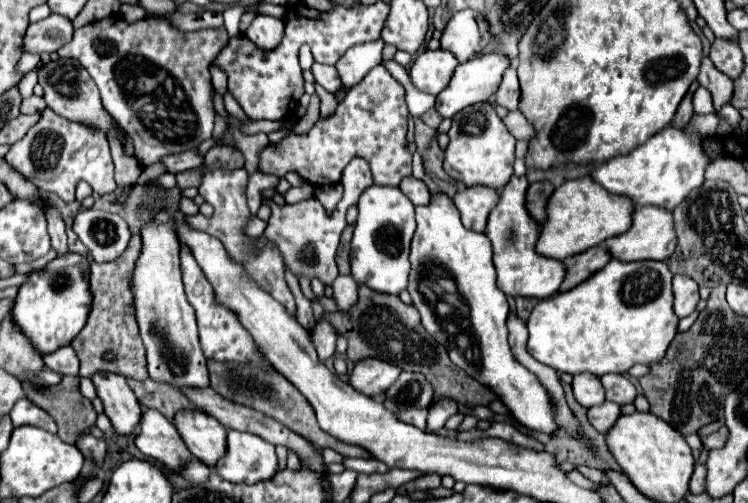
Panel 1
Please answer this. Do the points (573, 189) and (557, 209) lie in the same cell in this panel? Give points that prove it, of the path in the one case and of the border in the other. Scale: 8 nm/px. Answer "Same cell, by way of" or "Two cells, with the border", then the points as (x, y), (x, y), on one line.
Same cell, by way of (559, 198)

